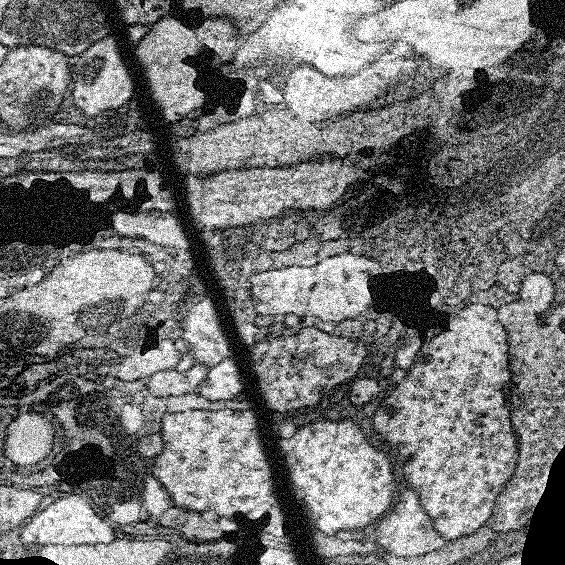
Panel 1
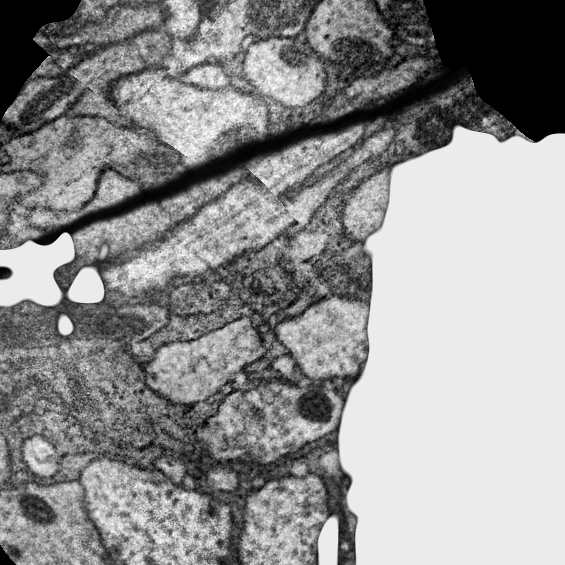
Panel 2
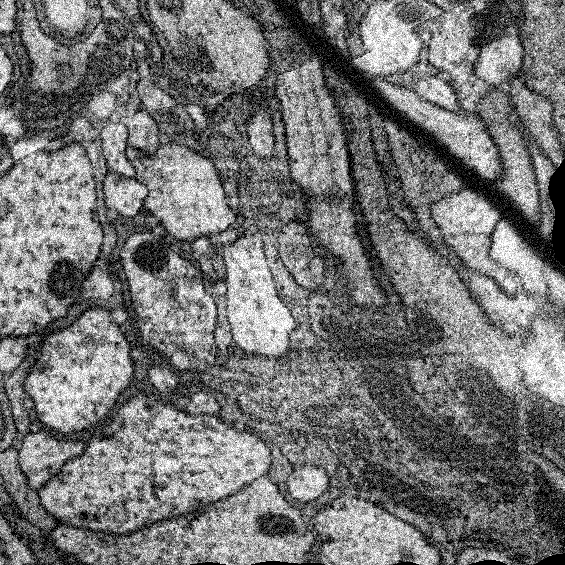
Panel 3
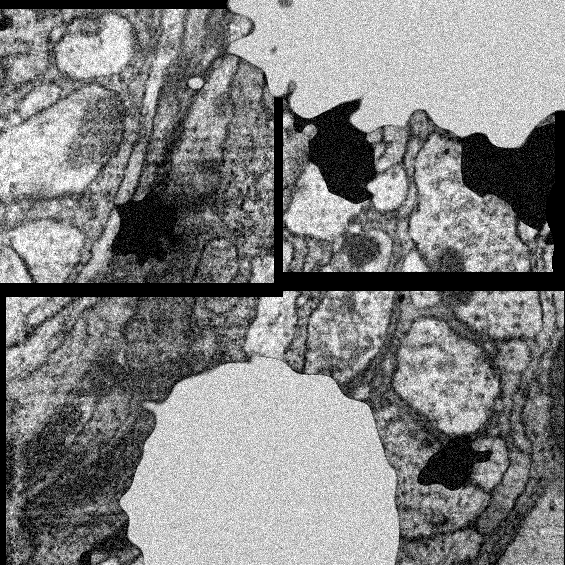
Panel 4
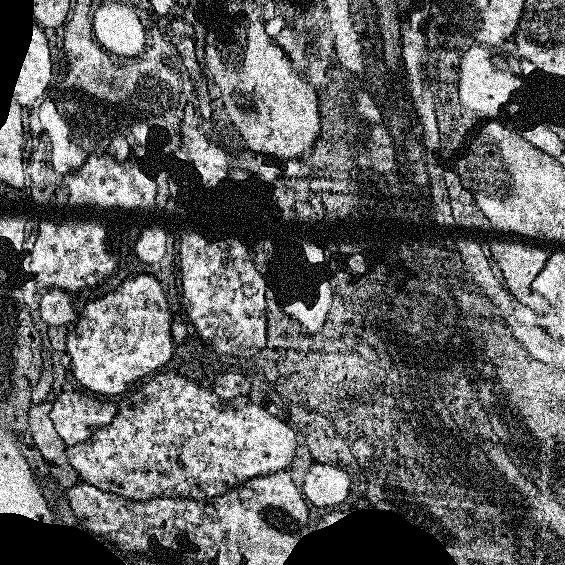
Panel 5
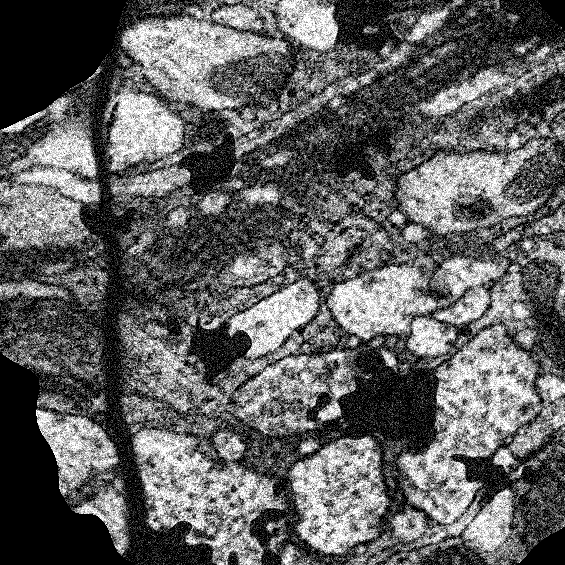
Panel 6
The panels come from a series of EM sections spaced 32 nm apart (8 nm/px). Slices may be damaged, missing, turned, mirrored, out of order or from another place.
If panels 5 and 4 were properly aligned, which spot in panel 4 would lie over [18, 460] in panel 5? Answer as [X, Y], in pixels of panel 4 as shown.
[536, 511]

